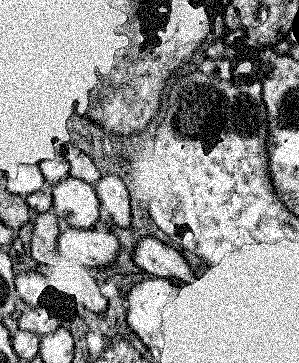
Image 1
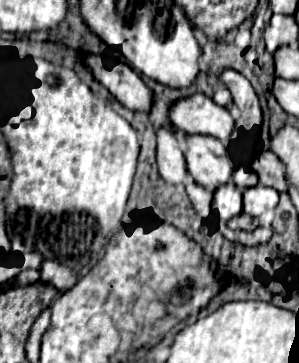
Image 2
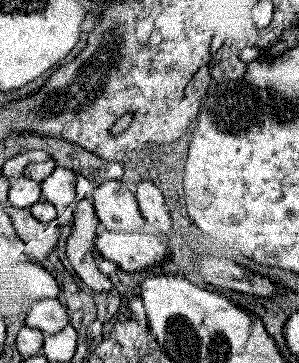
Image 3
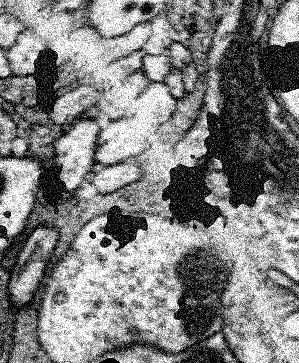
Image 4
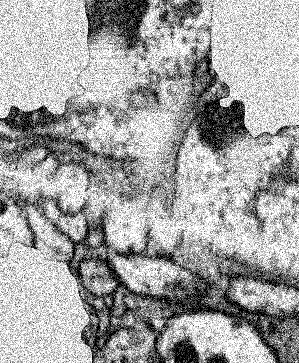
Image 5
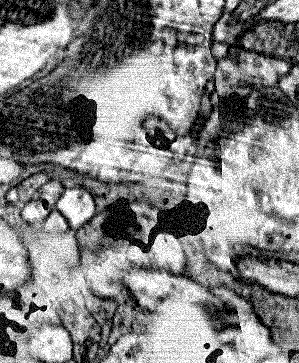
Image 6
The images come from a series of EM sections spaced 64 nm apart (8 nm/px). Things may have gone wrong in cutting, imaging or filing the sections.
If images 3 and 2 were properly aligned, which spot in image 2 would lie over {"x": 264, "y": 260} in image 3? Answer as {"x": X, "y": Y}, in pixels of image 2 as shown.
{"x": 65, "y": 77}

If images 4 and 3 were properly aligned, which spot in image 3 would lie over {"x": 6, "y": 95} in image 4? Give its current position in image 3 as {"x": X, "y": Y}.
{"x": 93, "y": 332}

